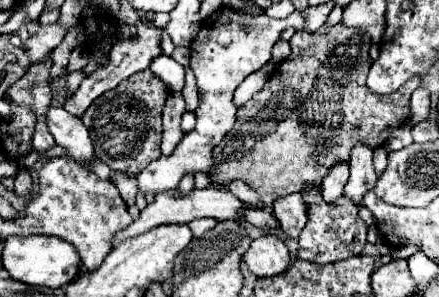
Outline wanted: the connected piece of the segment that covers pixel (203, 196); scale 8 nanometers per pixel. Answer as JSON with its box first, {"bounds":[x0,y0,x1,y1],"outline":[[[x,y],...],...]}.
{"bounds":[112,186,244,248],"outline":[[[208,186],[208,188],[202,188],[202,190],[192,190],[186,196],[180,194],[178,190],[174,190],[174,192],[160,192],[156,196],[156,200],[150,206],[146,206],[140,212],[140,216],[128,228],[124,228],[122,232],[114,234],[112,248],[116,248],[126,238],[140,236],[142,232],[148,232],[150,228],[156,228],[156,226],[162,226],[162,224],[188,224],[188,222],[198,220],[198,218],[204,218],[204,216],[210,216],[210,218],[216,218],[216,220],[234,220],[238,216],[242,216],[242,206],[244,204],[232,192],[228,192],[222,186]]]}

